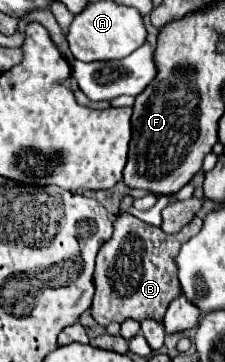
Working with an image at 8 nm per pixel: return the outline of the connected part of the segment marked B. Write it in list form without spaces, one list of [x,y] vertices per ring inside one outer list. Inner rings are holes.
[[[123,195],[119,205],[119,215],[113,221],[113,235],[97,253],[97,267],[95,267],[97,289],[91,303],[91,315],[103,327],[109,325],[111,321],[123,323],[127,317],[133,317],[137,321],[143,321],[147,317],[163,319],[169,301],[179,295],[179,279],[175,265],[177,251],[185,241],[189,241],[195,233],[199,233],[203,225],[199,217],[193,217],[185,225],[185,229],[169,235],[161,231],[161,227],[143,223],[141,219],[127,213],[129,207],[133,207],[133,197]]]

